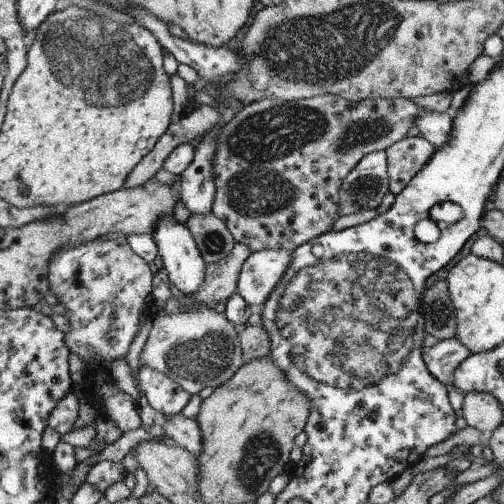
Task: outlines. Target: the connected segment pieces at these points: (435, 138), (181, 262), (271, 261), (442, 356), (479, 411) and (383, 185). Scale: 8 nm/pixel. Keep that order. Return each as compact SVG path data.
M427 111L421 112L413 120L413 124L427 142L430 142L435 149L441 148L449 142L452 117L445 112Z
M169 214L169 216L163 216L157 220L151 238L153 238L157 254L162 260L162 268L167 271L168 281L184 295L197 292L203 282L205 267L201 254L195 246L195 240L189 234L187 227L179 223L172 214Z
M261 249L249 254L239 270L236 293L247 304L263 304L275 285L281 285L289 274L292 252Z
M457 338L437 341L431 348L424 348L421 353L427 372L447 390L453 388L452 373L468 356L471 356L471 352L463 344L459 344Z
M484 392L463 395L461 416L467 425L481 432L491 432L503 422L499 402Z
M383 150L366 154L341 182L337 214L376 210L388 192L386 156Z

